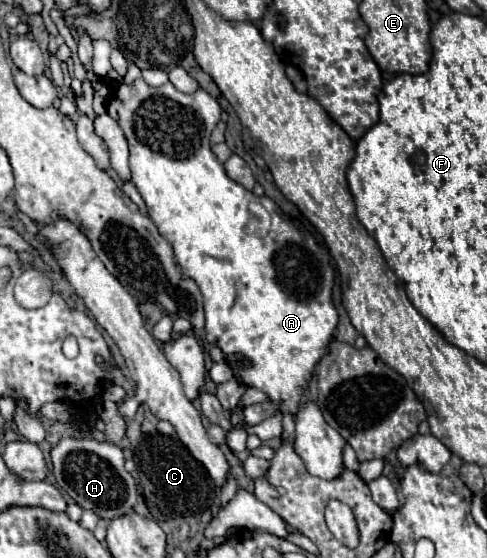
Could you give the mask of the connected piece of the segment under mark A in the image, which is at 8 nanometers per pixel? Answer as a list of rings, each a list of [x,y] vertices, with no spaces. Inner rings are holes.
[[[140,77],[134,83],[118,83],[112,95],[108,113],[118,119],[128,139],[132,183],[142,195],[160,235],[174,247],[180,269],[198,283],[204,297],[206,341],[218,345],[224,353],[244,355],[252,367],[238,367],[240,381],[264,391],[270,399],[282,399],[280,409],[296,413],[312,369],[326,353],[326,345],[338,323],[338,313],[332,305],[334,269],[328,265],[326,247],[312,235],[302,235],[294,225],[284,221],[272,199],[256,197],[226,175],[224,165],[210,147],[210,133],[220,123],[222,109],[204,89],[182,93],[172,83],[150,87]],[[252,201],[264,205],[272,215],[272,227],[266,237],[258,232],[258,225],[246,225]]]

